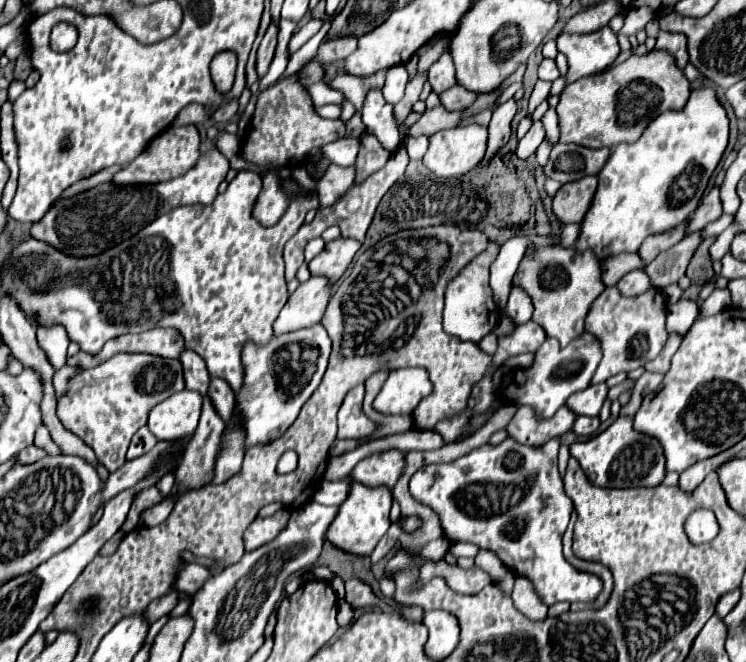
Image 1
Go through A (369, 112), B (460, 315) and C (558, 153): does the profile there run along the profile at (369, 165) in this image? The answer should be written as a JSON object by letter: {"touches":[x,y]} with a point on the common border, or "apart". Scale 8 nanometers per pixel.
{"A":{"touches":[382,145]},"B":"apart","C":"apart"}

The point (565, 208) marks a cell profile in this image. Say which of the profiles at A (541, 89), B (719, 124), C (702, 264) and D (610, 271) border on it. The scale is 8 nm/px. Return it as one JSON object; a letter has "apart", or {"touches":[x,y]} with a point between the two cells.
{"A":"apart","B":{"touches":[592,199]},"C":"apart","D":"apart"}

